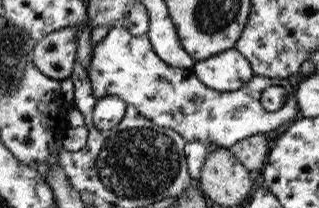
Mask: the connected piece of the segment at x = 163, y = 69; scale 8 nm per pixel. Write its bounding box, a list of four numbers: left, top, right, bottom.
[88,27,298,149]

